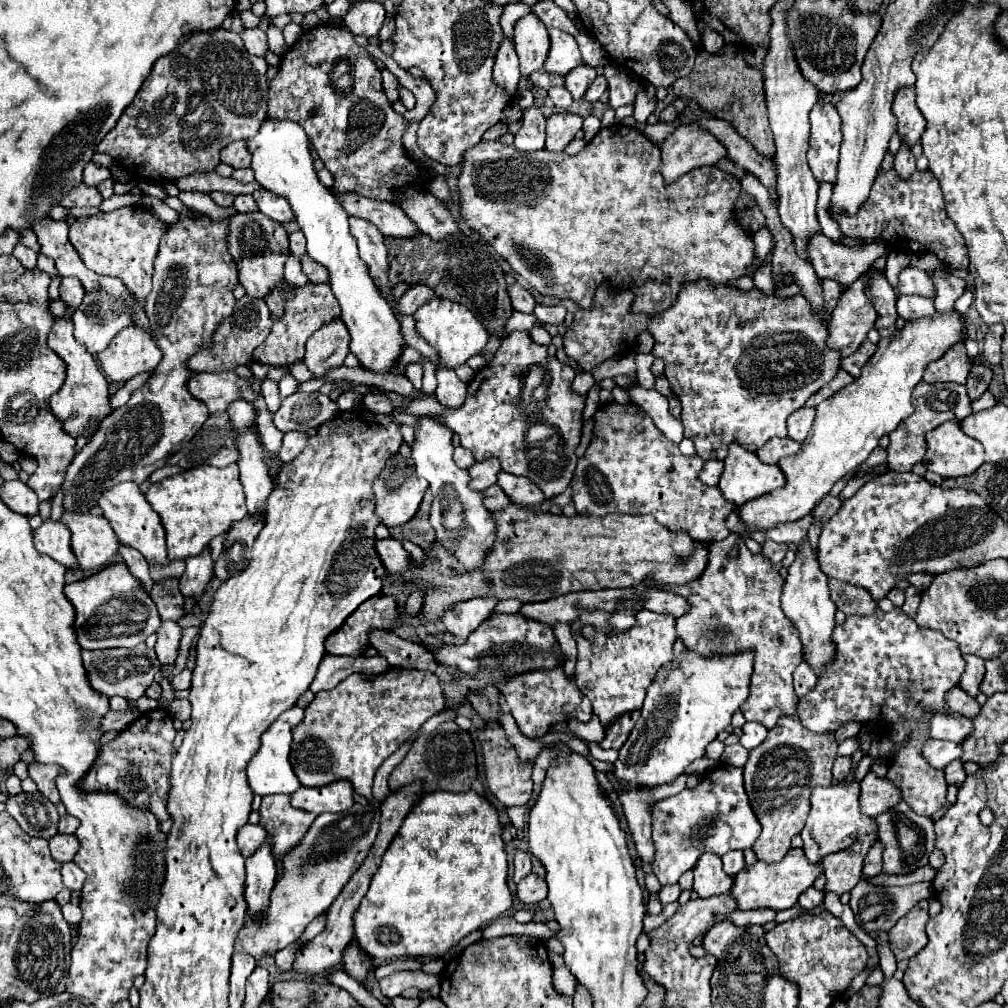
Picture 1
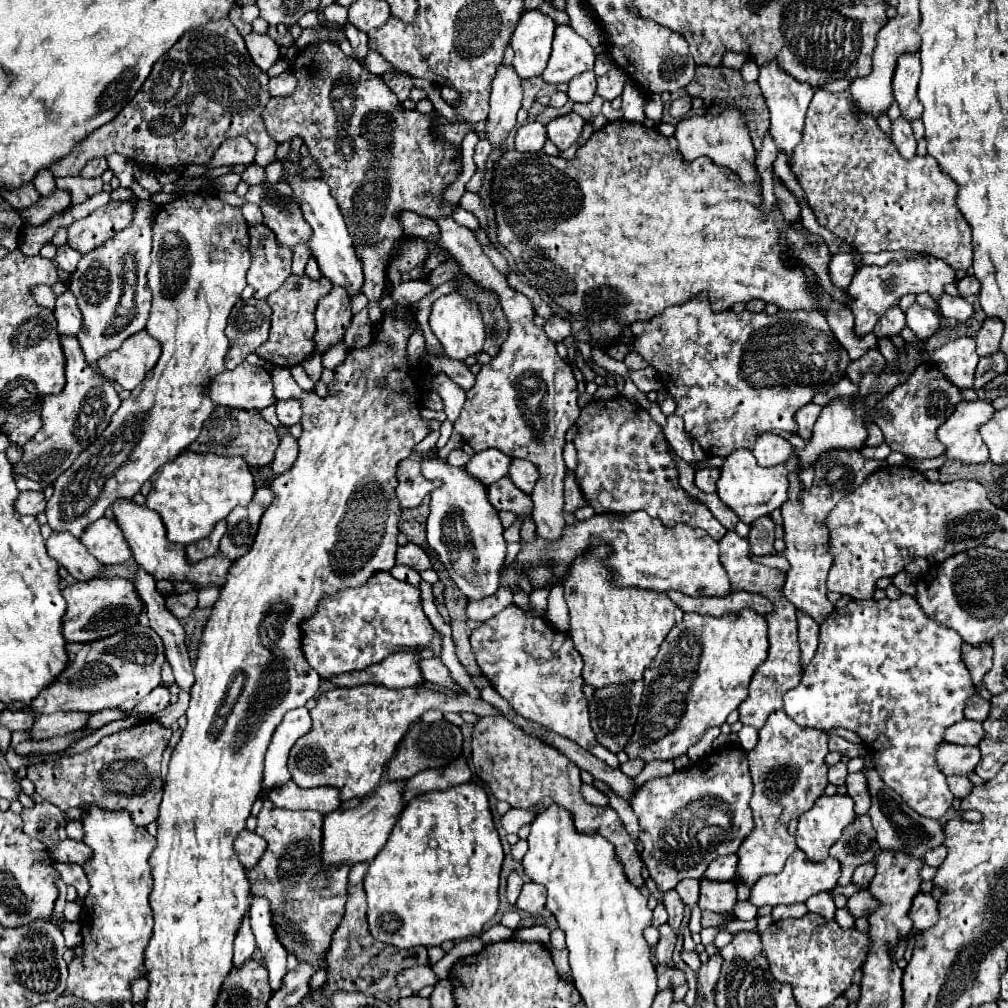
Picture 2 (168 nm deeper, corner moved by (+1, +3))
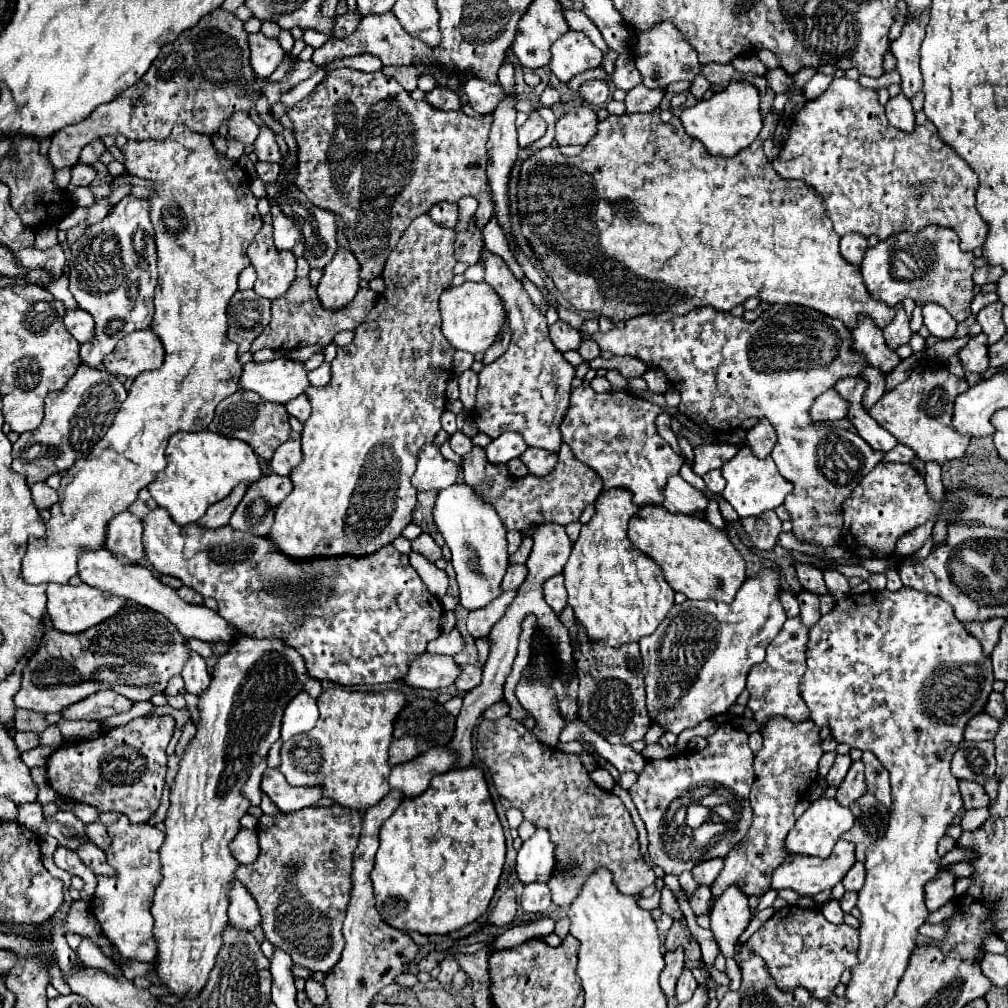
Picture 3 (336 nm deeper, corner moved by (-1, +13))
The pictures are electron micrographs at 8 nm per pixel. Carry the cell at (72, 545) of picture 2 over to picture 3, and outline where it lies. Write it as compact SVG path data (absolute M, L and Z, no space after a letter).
M101 547L99 551L83 551L77 565L79 565L79 577L81 577L83 583L87 583L91 587L97 587L101 591L109 591L111 595L127 597L127 599L143 605L143 607L149 607L153 611L163 613L179 629L179 633L187 639L195 637L195 639L203 639L203 641L225 641L225 643L229 643L235 637L233 625L229 625L221 615L207 609L205 605L185 603L175 593L175 589L163 585L151 569L141 567L141 565L123 565L105 547Z

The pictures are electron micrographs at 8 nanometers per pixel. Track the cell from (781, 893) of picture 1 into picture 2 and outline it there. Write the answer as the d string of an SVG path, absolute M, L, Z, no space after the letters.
M799 849L793 851L793 855L787 859L785 869L779 875L765 875L757 881L757 885L753 885L751 889L751 897L749 903L753 903L755 907L763 907L763 905L793 905L793 903L805 903L811 895L817 895L821 891L831 891L837 885L837 879L841 877L841 865L837 859L827 857L821 863L813 863L805 857L805 853L801 853Z

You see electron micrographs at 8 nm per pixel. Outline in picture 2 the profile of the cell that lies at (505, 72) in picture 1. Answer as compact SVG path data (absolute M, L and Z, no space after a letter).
M499 65L497 77L493 79L491 111L485 127L485 135L493 147L501 147L509 131L515 127L515 117L521 109L521 95L523 87L517 73L507 65Z

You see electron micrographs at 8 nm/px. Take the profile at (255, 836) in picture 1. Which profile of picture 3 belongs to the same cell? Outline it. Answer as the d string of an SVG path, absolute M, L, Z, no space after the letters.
M239 829L239 833L235 835L235 839L229 845L233 857L241 863L253 863L259 857L259 839L257 839L257 831L255 829Z

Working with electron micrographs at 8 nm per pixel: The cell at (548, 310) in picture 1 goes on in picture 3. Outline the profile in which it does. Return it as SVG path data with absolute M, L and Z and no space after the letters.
M557 321L549 327L551 333L551 341L555 343L555 347L565 353L569 349L577 349L581 343L581 333L577 329L573 329L571 325L567 325L565 321Z

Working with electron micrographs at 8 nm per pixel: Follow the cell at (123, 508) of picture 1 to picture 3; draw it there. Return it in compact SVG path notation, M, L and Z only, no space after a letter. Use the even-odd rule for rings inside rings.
M161 507L151 509L143 519L145 557L161 575L171 575L193 587L203 597L213 597L219 603L217 613L233 627L255 637L279 637L295 647L307 663L311 677L341 685L357 683L389 683L407 673L407 661L425 651L425 645L437 639L439 617L443 607L433 597L417 571L409 565L409 557L401 555L393 545L365 557L339 559L309 559L289 561L269 549L267 537L235 531L229 525L221 529L201 529L195 523L179 527ZM195 539L197 551L187 553L187 543Z

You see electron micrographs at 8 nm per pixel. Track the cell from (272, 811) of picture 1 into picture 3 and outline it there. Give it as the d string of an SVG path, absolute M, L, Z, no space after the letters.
M303 807L285 815L261 815L257 823L261 853L251 865L239 865L235 877L247 887L261 911L261 927L265 939L285 949L295 965L327 973L343 951L343 915L349 903L351 859L361 833L361 813L349 807Z

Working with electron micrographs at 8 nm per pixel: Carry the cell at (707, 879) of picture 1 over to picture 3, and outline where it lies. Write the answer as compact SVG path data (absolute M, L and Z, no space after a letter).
M727 887L727 891L715 899L715 905L709 913L711 931L725 957L733 955L733 947L739 935L747 929L751 921L749 911L751 909L747 905L747 895L743 895L737 887Z

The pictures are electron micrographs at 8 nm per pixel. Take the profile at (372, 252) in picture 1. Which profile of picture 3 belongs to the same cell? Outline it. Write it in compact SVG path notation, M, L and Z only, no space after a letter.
M467 369L459 375L459 393L461 393L459 399L461 399L467 413L473 411L475 391L477 391L477 373L473 369Z

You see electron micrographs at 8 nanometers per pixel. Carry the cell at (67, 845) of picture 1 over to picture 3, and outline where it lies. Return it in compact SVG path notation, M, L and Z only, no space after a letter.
M91 841L81 843L81 847L77 847L75 853L81 857L81 861L83 861L87 867L91 867L91 871L93 871L95 875L115 875L115 871L109 867L109 863L107 863L107 859L105 859L103 849L99 849L97 845L93 845Z

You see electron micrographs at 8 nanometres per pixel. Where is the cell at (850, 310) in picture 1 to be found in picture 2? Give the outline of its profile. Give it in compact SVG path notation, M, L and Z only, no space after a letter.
M911 255L907 259L899 259L899 261L891 261L883 267L877 265L861 265L851 281L851 285L847 287L849 297L853 299L849 303L849 309L855 315L855 333L857 335L867 335L873 331L875 323L879 321L879 317L889 309L899 305L901 297L907 293L929 293L933 297L933 301L937 303L937 315L941 315L939 309L939 299L945 293L945 285L949 283L957 283L955 271L941 259L937 257L929 257L929 255Z

